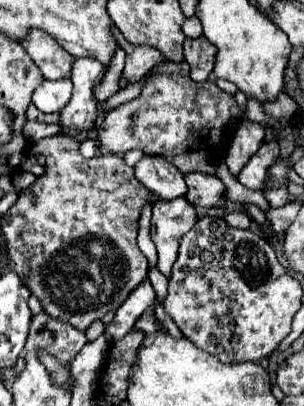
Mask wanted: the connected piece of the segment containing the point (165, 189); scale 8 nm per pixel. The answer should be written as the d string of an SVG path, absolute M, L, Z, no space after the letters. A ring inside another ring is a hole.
M144 157L136 165L136 179L160 199L186 195L184 175L164 157Z

